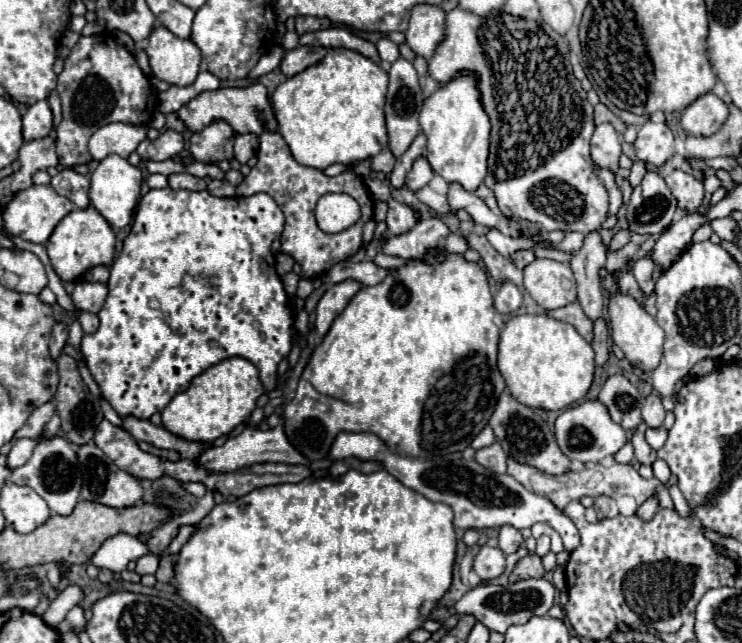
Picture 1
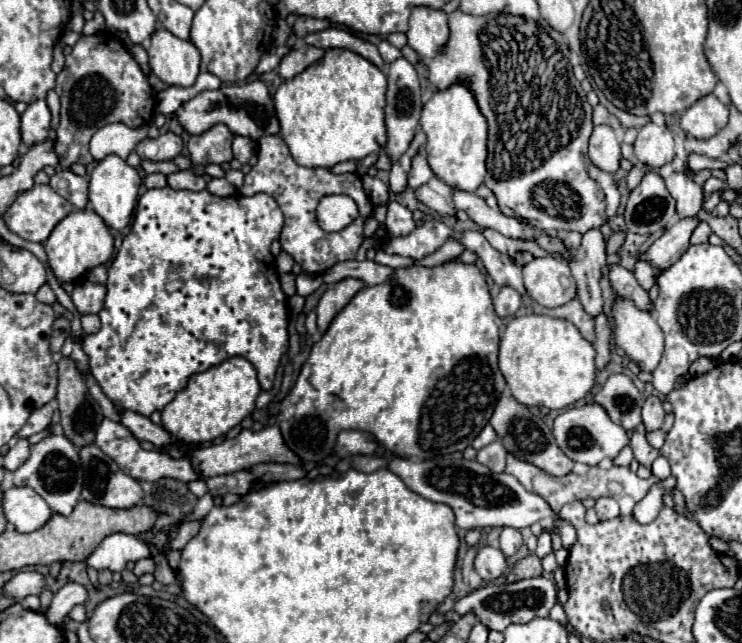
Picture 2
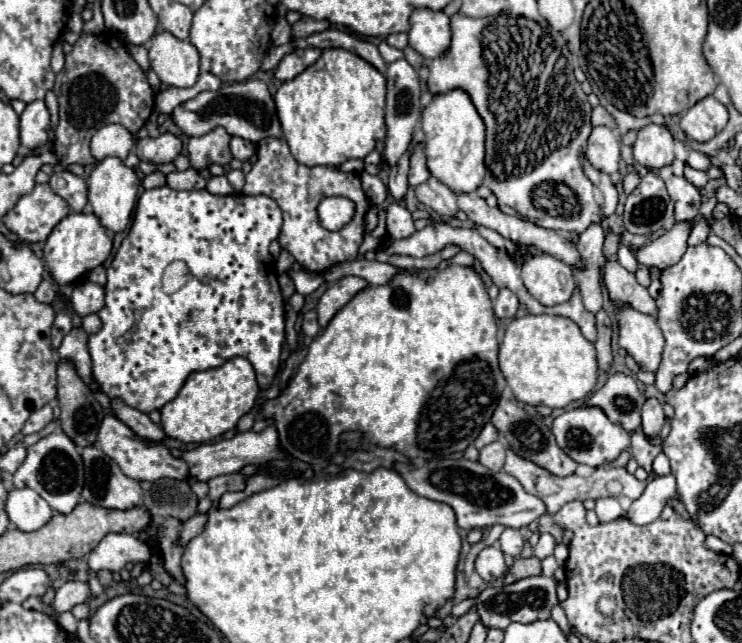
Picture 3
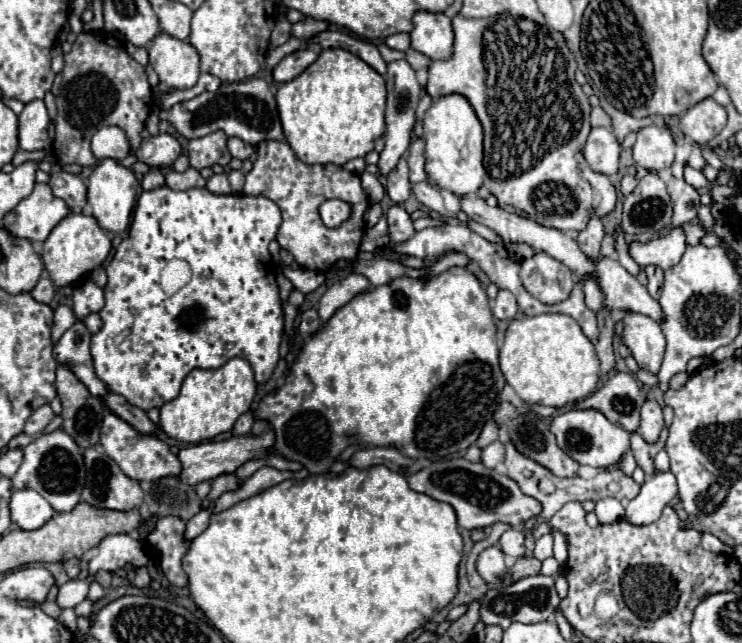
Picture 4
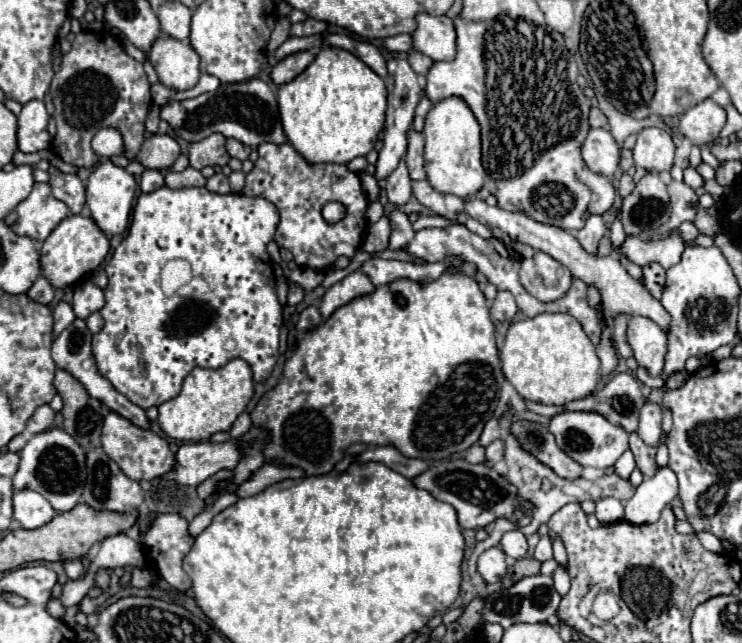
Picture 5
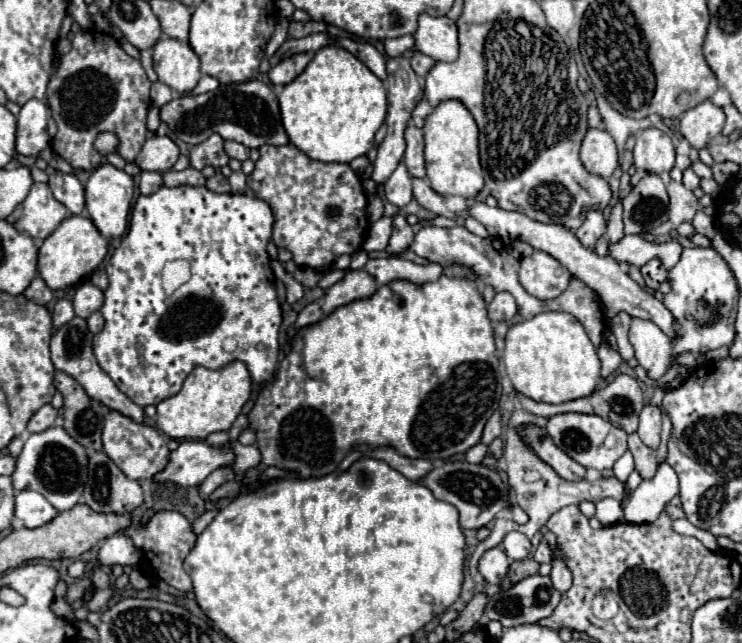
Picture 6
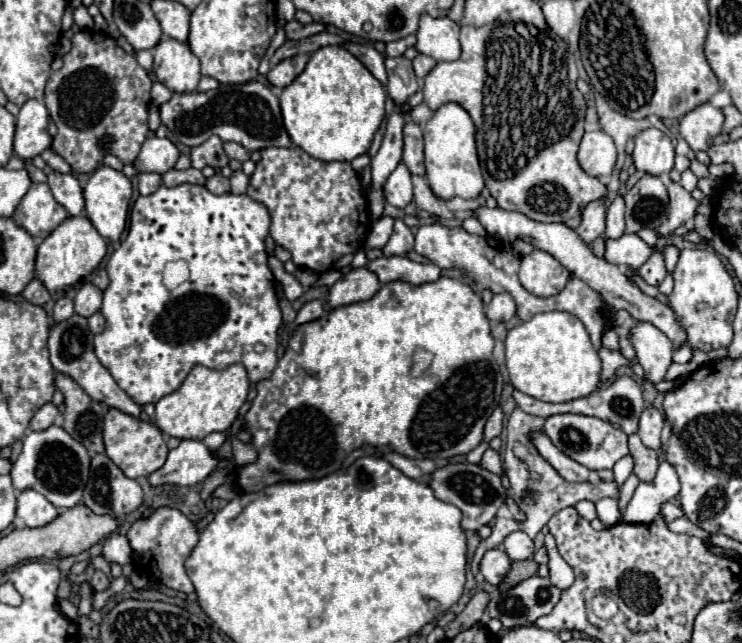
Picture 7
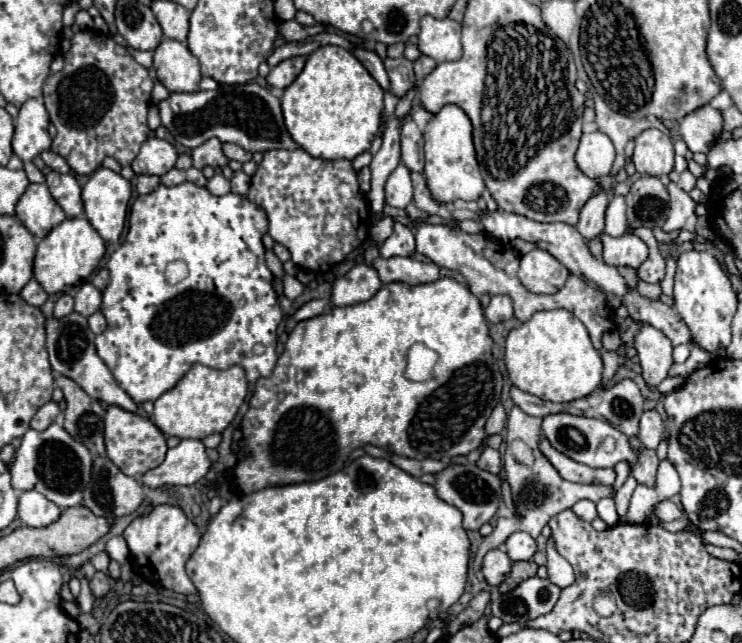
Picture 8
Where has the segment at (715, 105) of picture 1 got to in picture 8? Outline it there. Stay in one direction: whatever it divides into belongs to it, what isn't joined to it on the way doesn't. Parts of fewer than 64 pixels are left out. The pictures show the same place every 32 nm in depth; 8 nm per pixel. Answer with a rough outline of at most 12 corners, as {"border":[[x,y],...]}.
{"border":[[710,104],[688,114],[680,136],[706,154],[722,134],[722,114]]}

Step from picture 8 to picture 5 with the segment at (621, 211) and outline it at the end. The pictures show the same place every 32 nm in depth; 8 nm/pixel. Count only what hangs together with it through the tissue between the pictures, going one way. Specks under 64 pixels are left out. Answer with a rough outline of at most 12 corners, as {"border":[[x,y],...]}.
{"border":[[620,214],[610,224],[608,236],[612,244],[622,244],[626,234],[622,230]]}

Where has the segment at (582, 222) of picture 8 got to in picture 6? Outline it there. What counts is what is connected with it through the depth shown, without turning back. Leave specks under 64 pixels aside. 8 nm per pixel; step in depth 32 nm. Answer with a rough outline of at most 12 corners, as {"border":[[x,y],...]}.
{"border":[[586,212],[576,230],[580,242],[594,250],[596,240],[606,232],[604,212]]}

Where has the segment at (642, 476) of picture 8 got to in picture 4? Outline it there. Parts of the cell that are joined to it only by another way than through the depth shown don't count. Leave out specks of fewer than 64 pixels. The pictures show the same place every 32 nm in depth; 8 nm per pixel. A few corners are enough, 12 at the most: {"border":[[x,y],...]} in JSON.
{"border":[[663,427],[656,444],[630,434],[630,450],[646,478],[654,476],[654,456],[664,448],[669,429]]}

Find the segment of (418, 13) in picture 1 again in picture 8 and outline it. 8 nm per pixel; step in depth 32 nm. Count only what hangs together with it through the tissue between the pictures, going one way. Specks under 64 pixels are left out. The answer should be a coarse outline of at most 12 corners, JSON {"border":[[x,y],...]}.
{"border":[[424,16],[418,48],[436,62],[460,60],[460,22]]}

